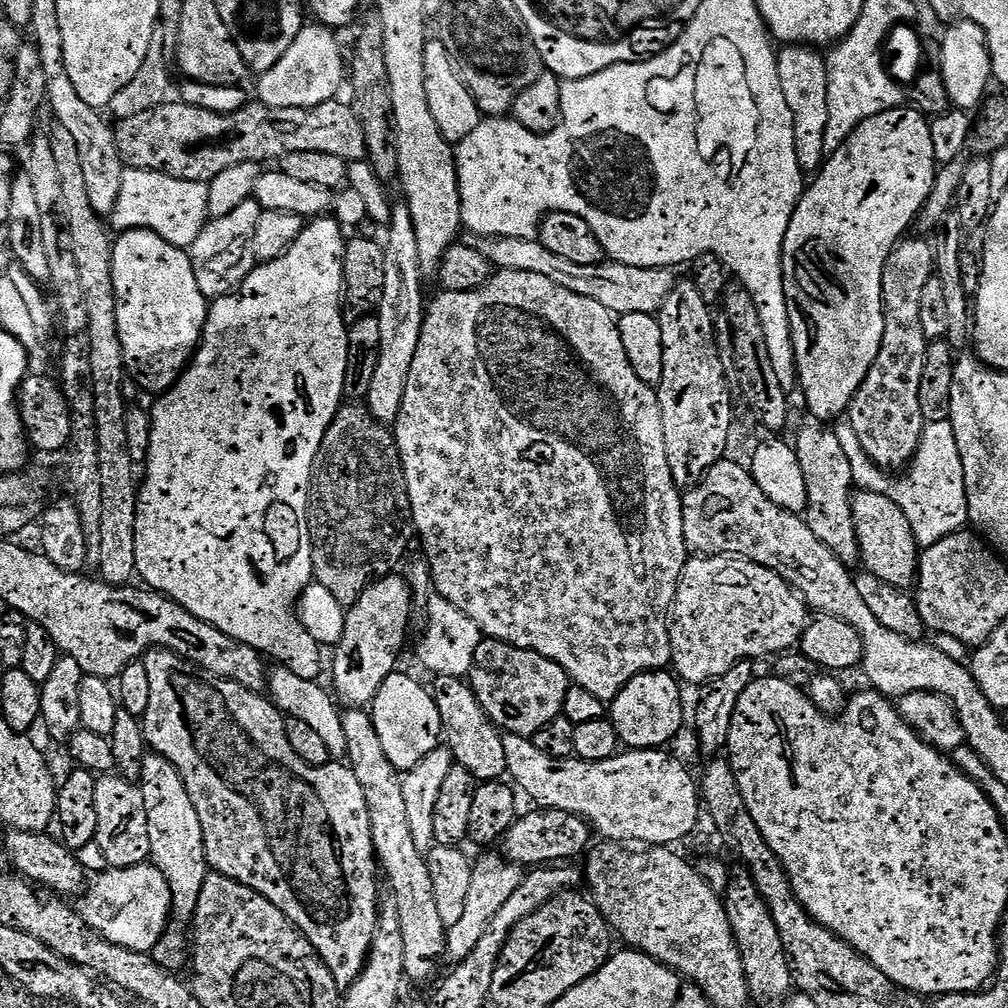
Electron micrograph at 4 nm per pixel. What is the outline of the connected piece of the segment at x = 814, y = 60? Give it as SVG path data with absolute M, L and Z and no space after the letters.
M789 44L779 49L778 82L782 82L782 94L786 94L786 106L794 118L794 146L798 162L805 173L815 174L824 166L826 124L829 121L827 101L828 61L823 51L812 46Z

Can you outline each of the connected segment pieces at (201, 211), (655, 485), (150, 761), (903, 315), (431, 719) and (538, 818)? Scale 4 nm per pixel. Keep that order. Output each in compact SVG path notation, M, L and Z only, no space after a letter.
M128 168L122 178L122 194L118 194L110 224L117 233L128 232L132 228L157 232L159 236L166 238L166 242L188 250L191 249L194 238L202 234L209 219L207 184L186 182L182 178L174 178L161 172Z
M510 270L509 272L497 271L482 286L478 286L469 292L446 292L441 291L440 296L431 297L424 314L422 326L422 338L418 342L418 351L414 354L414 362L410 364L410 378L406 380L406 394L402 400L402 410L394 421L394 435L396 445L400 451L400 457L404 463L406 474L406 490L412 507L412 526L418 537L418 544L424 547L423 559L428 566L428 572L432 575L432 588L435 595L446 598L446 602L454 602L462 614L470 614L474 622L478 622L481 633L485 637L501 640L510 646L518 646L526 650L534 650L542 654L542 658L550 658L566 670L569 681L575 687L590 690L594 698L610 702L638 674L643 672L659 672L667 669L672 663L672 643L668 626L672 603L676 600L678 582L685 564L690 559L690 553L684 537L684 519L682 510L684 502L681 489L676 487L674 478L670 474L670 458L666 458L666 434L662 426L662 410L660 409L660 397L653 385L642 382L638 374L634 374L634 366L630 366L630 358L626 358L626 346L622 346L622 334L617 317L602 302L594 302L594 298L582 298L582 294L574 294L574 290L566 290L566 286L558 286L550 282L550 278L542 278L542 274L530 274L522 270Z
M155 754L145 755L138 783L146 802L146 822L150 825L150 860L166 878L172 895L172 921L150 955L162 967L180 970L186 964L186 926L192 923L198 906L198 894L202 894L202 882L206 882L210 871L202 842L202 822L198 822L198 810L194 810L194 802L190 802L182 774L178 774L178 770L166 758Z
M905 238L896 245L890 258L886 258L886 266L882 270L882 346L878 350L878 358L874 358L874 366L870 366L846 413L847 423L854 426L854 434L858 434L858 442L862 442L862 450L866 450L877 466L885 470L900 470L911 464L924 433L926 421L922 418L922 406L918 403L918 385L922 383L922 366L926 362L926 350L930 342L922 330L922 290L926 290L926 282L934 278L935 270L936 250L929 241L927 244L924 240Z
M403 670L392 672L386 682L382 682L378 694L372 699L370 711L370 719L378 730L378 738L386 750L386 758L390 758L397 772L408 772L418 766L418 762L422 762L426 754L441 747L444 724L438 714L436 697Z
M536 808L531 811L525 816L523 813L512 823L502 841L503 855L513 864L552 866L557 862L572 862L575 861L572 860L575 856L583 857L586 849L593 843L593 829L580 816L570 814L566 810L554 810L553 808Z

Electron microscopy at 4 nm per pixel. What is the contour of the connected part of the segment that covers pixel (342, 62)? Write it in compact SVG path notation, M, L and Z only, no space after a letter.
M319 22L305 23L294 38L294 46L286 50L282 58L266 73L259 77L259 103L270 106L298 106L309 108L341 95L340 87L346 84L346 56L340 53L337 33Z

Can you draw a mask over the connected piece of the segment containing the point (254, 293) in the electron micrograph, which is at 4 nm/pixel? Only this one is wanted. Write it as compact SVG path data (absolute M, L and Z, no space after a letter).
M316 218L311 221L304 229L302 234L298 234L298 238L290 246L290 250L286 254L282 254L282 258L277 260L269 260L267 262L257 263L252 269L252 273L248 275L240 283L236 291L231 292L228 296L220 296L217 300L211 301L208 309L208 321L204 327L204 337L200 340L200 346L196 349L196 355L193 356L191 364L184 369L184 373L180 375L180 380L167 392L159 397L160 400L153 408L150 408L150 419L152 421L151 440L148 443L148 454L146 457L146 465L148 464L148 477L143 477L142 483L138 488L136 497L136 537L134 538L134 554L136 555L136 571L139 579L151 591L162 592L165 596L172 599L175 604L180 604L190 614L194 614L194 618L202 618L202 622L210 622L210 626L214 626L218 630L222 630L222 634L226 634L230 638L234 638L238 642L242 642L246 646L250 646L254 650L258 650L269 661L277 660L277 665L289 668L294 674L298 674L298 678L306 678L307 680L319 681L320 677L320 652L322 646L318 642L314 642L314 638L310 638L310 634L306 630L306 626L302 626L298 615L298 605L300 596L313 583L312 575L312 539L310 538L310 530L308 529L308 506L312 494L312 469L316 466L316 455L320 453L320 447L324 441L332 419L336 417L337 412L342 407L344 400L344 383L346 382L346 370L348 369L348 330L349 325L344 324L344 316L346 317L346 308L342 303L344 295L344 247L346 245L346 232L342 225L335 218Z

